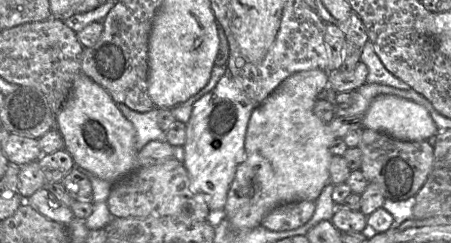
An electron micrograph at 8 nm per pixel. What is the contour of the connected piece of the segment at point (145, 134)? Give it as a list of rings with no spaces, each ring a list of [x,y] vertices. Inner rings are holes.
[[[123,103],[117,104],[117,106],[135,129],[135,148],[137,151],[150,141],[166,141],[166,132],[159,128],[157,122],[158,108],[154,107],[148,112],[140,113],[133,111]]]

